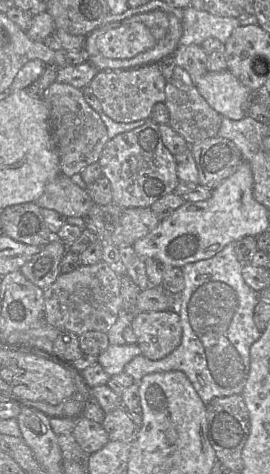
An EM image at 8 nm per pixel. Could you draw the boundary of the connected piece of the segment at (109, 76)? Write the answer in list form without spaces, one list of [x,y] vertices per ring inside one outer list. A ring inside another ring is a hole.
[[[159,65],[130,72],[97,72],[89,86],[109,118],[116,122],[130,123],[150,118],[153,106],[160,102],[164,103],[166,84],[167,80],[162,75]]]

